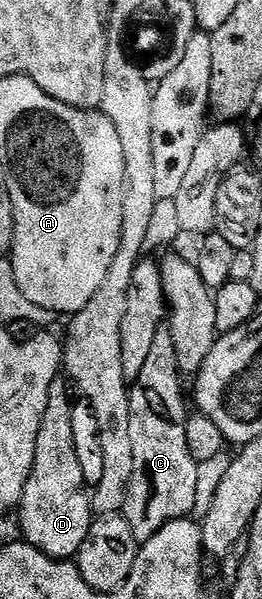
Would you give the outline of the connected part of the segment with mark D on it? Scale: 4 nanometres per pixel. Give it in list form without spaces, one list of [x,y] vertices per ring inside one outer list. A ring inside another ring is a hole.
[[[60,378],[49,386],[49,402],[45,406],[45,418],[41,418],[41,430],[37,430],[37,450],[33,458],[33,470],[25,482],[23,497],[17,509],[22,539],[37,546],[37,550],[54,560],[71,560],[81,550],[93,521],[91,498],[85,487],[80,461],[77,459],[73,436],[73,400],[67,397],[69,384]]]

